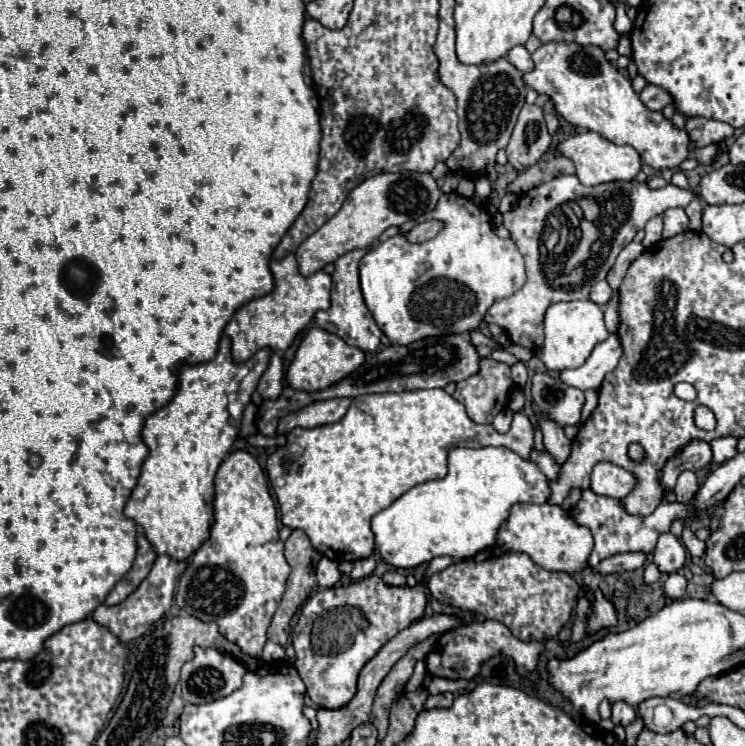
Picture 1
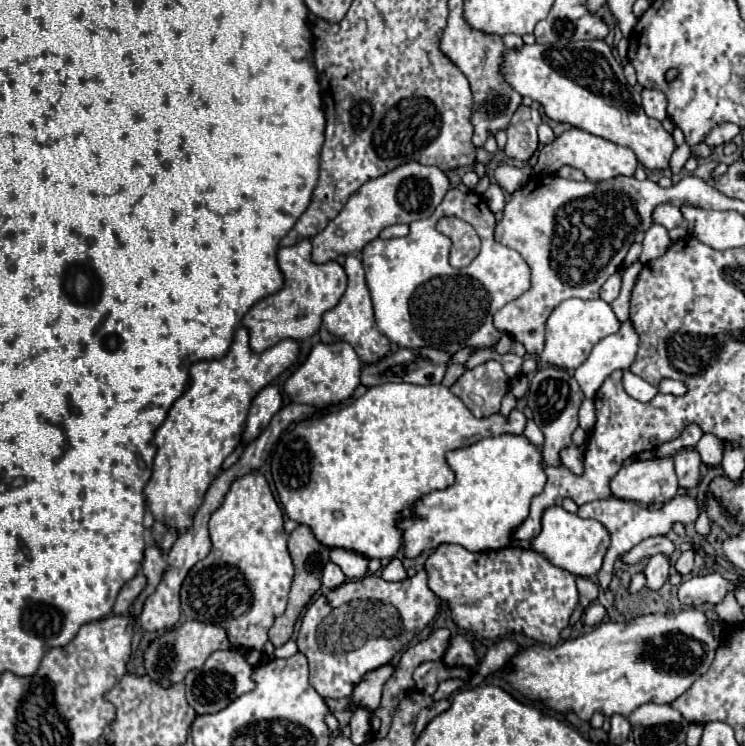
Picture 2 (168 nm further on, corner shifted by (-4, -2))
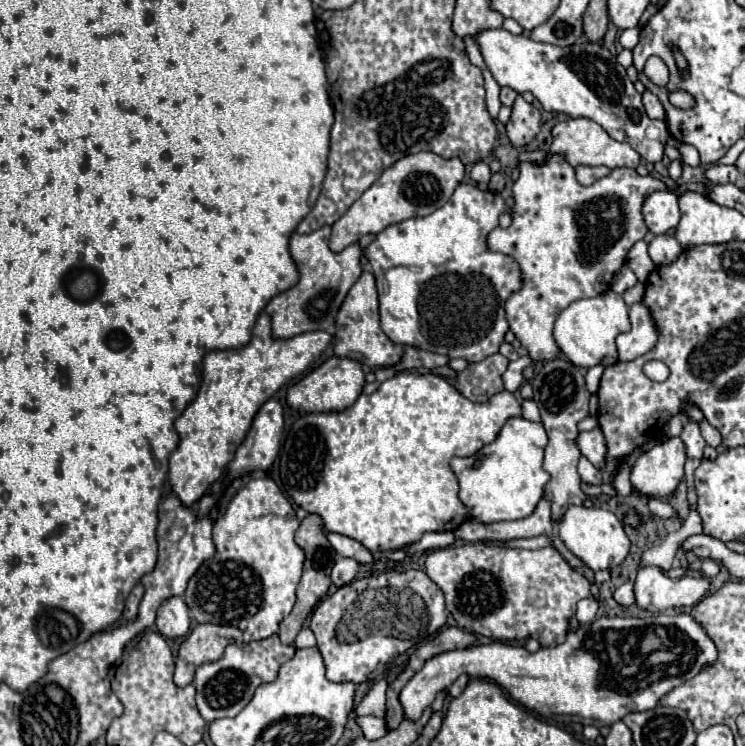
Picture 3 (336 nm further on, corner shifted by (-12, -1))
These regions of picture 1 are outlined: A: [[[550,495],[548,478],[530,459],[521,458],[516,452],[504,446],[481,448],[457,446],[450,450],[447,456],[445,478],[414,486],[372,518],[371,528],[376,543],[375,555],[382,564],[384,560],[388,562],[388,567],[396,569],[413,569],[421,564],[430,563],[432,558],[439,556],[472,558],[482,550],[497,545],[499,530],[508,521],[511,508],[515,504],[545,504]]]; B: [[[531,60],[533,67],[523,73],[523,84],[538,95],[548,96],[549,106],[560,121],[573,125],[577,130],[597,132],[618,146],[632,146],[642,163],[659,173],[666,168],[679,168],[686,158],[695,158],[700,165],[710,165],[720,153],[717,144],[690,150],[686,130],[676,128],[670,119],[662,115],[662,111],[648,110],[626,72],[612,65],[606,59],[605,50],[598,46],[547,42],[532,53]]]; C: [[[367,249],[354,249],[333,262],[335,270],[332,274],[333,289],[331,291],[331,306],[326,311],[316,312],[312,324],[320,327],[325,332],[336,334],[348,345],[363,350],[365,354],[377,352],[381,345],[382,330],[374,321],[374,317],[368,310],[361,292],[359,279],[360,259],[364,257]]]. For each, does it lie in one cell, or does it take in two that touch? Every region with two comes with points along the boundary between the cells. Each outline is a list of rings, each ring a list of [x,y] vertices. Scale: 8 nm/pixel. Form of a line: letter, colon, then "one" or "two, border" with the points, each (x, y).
A: one
B: one
C: one

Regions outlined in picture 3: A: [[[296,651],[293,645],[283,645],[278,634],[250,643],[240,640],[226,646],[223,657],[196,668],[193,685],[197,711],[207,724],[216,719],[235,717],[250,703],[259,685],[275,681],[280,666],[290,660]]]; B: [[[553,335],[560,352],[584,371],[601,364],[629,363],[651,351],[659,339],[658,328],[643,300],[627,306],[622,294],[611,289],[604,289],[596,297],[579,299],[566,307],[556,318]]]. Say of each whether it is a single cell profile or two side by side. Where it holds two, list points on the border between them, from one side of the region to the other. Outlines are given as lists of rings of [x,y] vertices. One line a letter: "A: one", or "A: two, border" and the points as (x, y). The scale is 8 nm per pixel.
A: one
B: two, border (629, 306), (628, 319), (630, 327), (626, 331), (621, 332), (614, 340), (619, 362)

